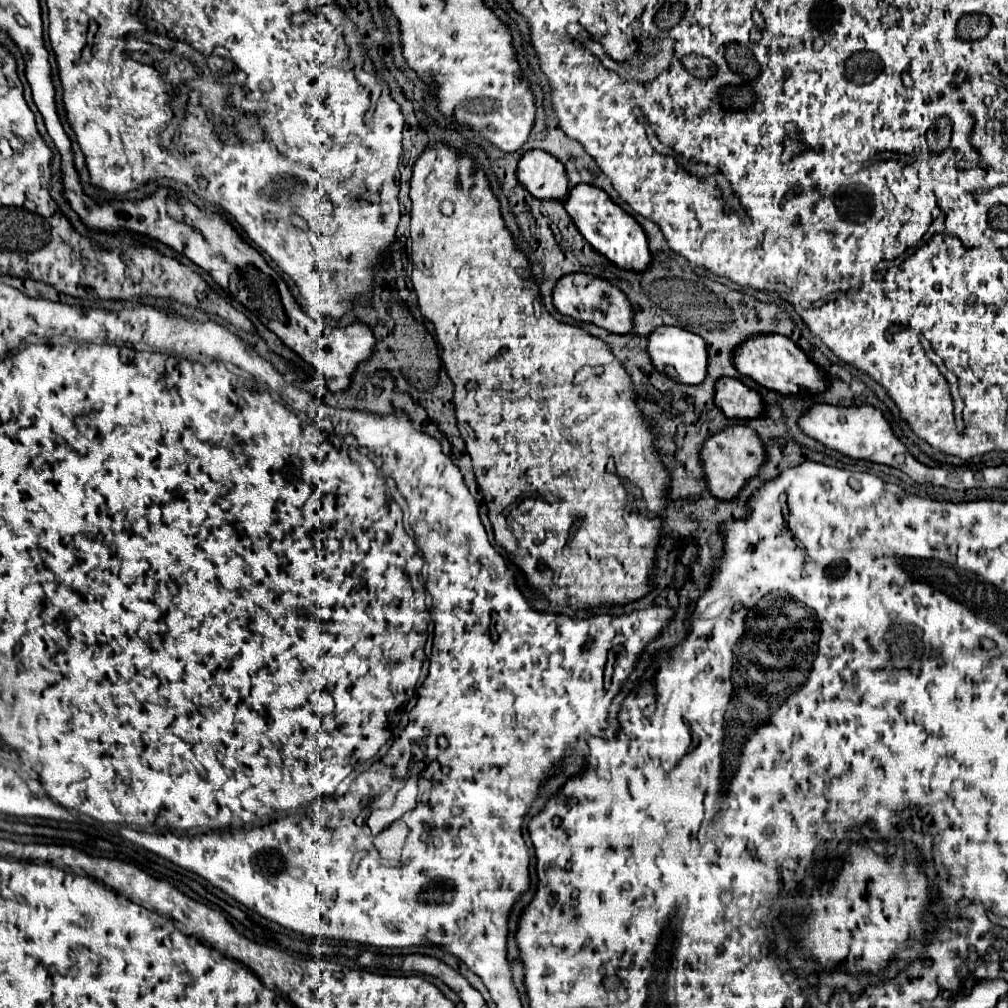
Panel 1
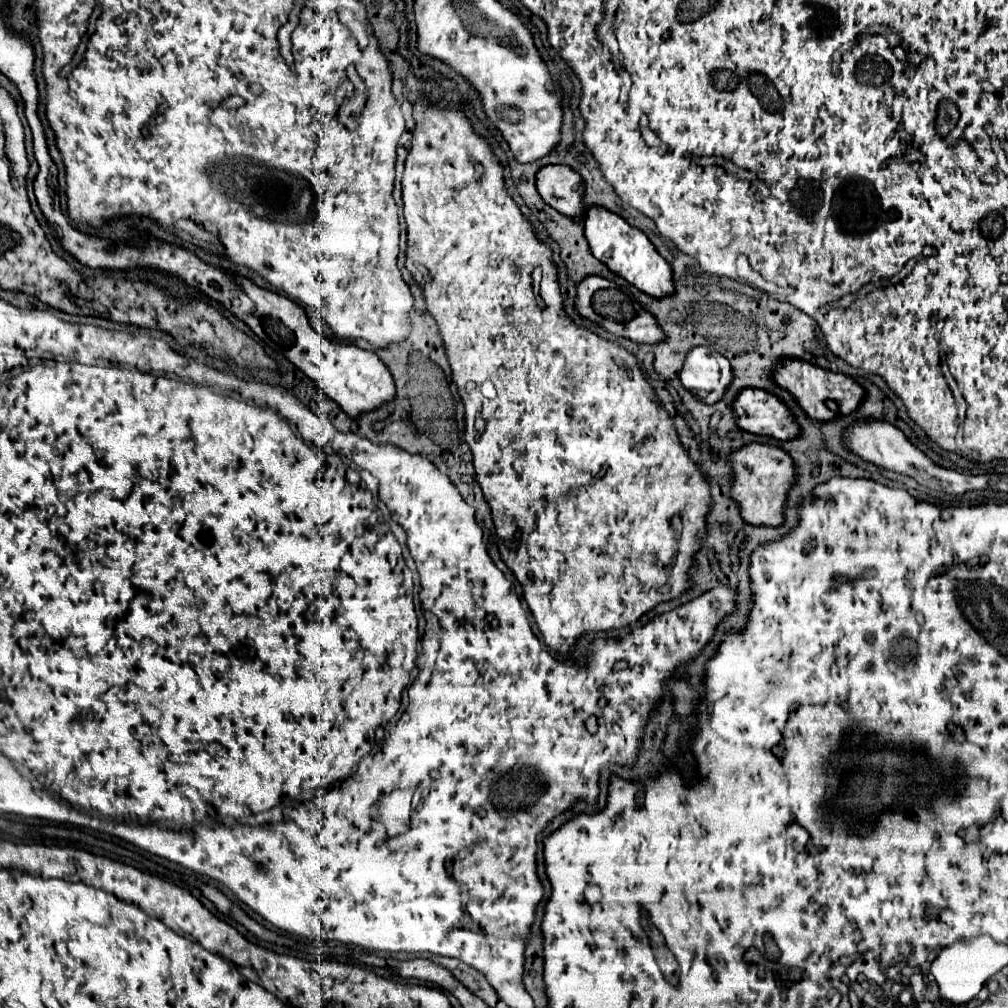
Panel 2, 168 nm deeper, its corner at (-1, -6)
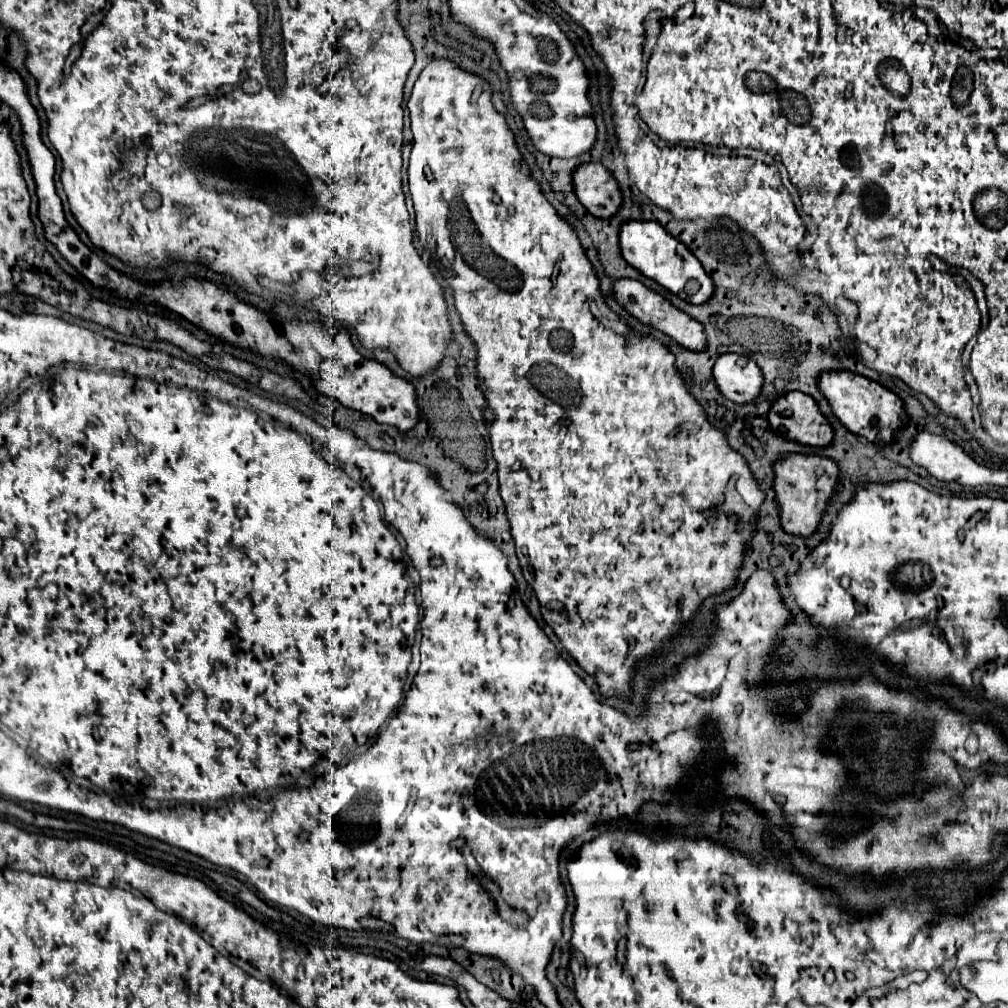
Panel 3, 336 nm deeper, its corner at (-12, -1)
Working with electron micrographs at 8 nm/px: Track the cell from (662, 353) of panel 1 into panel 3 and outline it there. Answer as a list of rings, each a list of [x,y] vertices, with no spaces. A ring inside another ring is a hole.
[[[724,353],[712,367],[712,377],[718,391],[734,403],[750,403],[762,389],[762,371],[742,355]]]

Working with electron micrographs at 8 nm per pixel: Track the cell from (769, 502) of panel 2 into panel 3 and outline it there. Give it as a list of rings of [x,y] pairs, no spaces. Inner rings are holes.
[[[788,453],[782,455],[774,465],[774,491],[780,507],[780,523],[784,531],[800,537],[808,537],[816,531],[818,521],[826,509],[826,503],[834,491],[838,467],[832,459],[820,455]]]

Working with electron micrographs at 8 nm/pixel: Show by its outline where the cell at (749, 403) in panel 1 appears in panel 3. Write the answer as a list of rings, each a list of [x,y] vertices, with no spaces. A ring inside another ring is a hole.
[[[800,391],[778,397],[768,411],[770,427],[776,435],[810,447],[826,447],[832,441],[832,427],[820,413],[816,401]]]

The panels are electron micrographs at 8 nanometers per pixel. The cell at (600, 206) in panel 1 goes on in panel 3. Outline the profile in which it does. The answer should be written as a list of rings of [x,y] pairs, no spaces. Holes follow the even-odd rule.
[[[624,221],[620,225],[618,239],[620,239],[622,257],[634,269],[638,269],[648,279],[654,279],[656,283],[660,283],[670,293],[678,295],[680,299],[684,299],[688,303],[704,303],[704,301],[708,301],[712,297],[714,285],[712,285],[712,279],[706,275],[704,267],[690,253],[690,249],[684,243],[680,243],[678,239],[674,239],[672,235],[668,235],[660,227],[660,223],[656,223],[656,221]],[[690,281],[698,283],[698,291],[696,293],[688,293],[686,291],[686,285]]]

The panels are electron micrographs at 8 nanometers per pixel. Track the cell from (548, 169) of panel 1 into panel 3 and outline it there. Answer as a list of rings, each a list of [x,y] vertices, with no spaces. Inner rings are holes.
[[[600,163],[578,165],[572,173],[572,185],[578,201],[594,217],[608,219],[618,211],[622,203],[622,195],[616,179]]]

